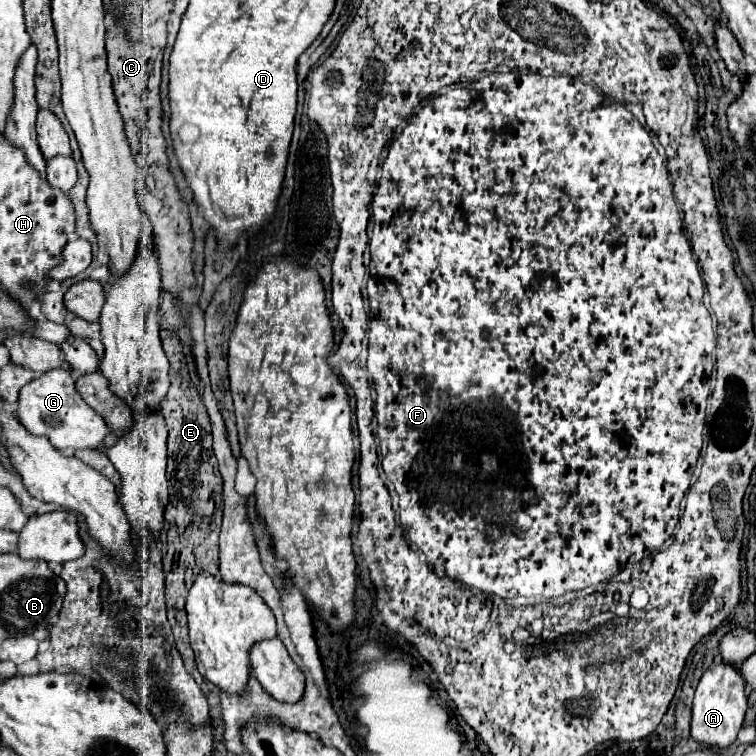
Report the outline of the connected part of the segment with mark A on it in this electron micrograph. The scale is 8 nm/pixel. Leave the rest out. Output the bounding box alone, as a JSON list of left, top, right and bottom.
[691,663,747,749]

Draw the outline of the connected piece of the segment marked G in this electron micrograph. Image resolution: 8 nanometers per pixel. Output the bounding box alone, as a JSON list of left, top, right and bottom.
[15,369,109,449]

